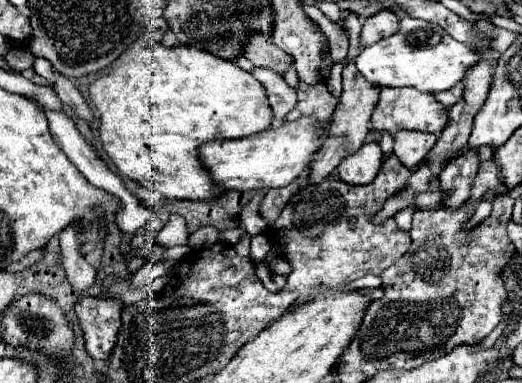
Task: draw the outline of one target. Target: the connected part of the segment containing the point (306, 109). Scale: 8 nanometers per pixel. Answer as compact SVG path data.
M300 82L296 86L296 94L298 94L298 104L296 108L284 118L284 122L292 122L298 120L302 116L314 116L318 120L318 132L326 130L328 120L338 104L338 98L334 98L324 82L316 82L316 84L304 84Z

